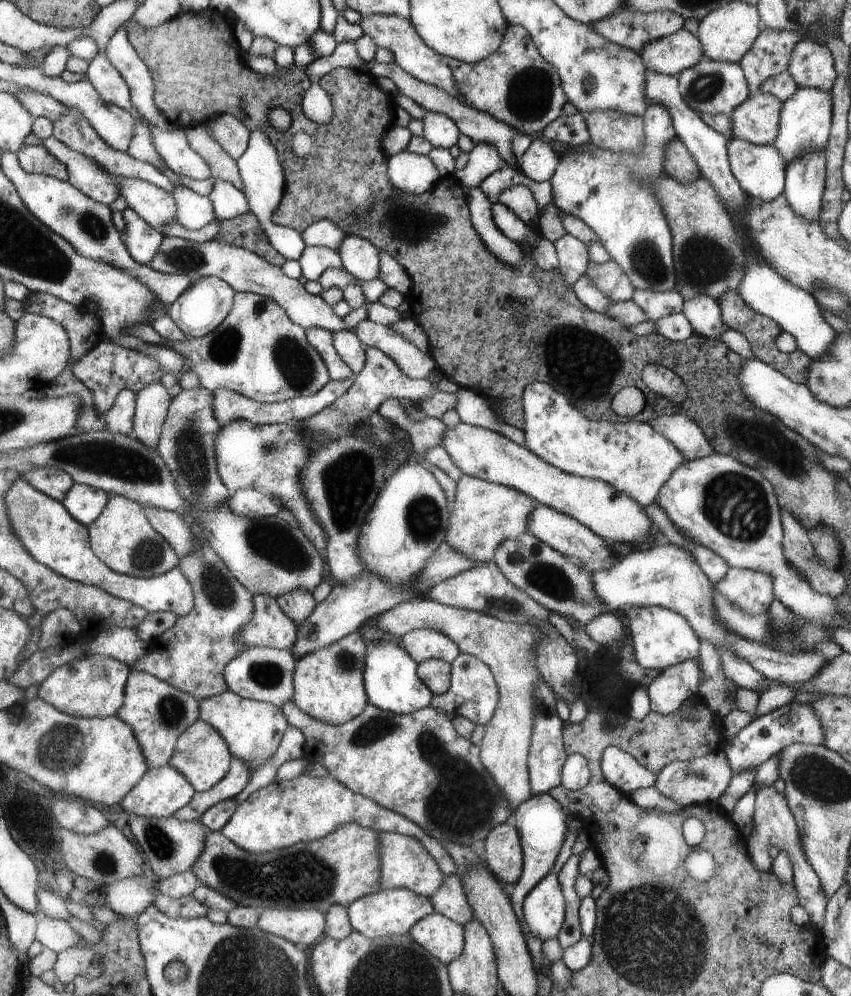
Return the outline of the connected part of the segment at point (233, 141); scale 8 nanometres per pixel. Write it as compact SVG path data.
M219 115L207 125L213 129L215 140L232 159L239 158L243 154L248 143L249 131L241 121L235 117Z

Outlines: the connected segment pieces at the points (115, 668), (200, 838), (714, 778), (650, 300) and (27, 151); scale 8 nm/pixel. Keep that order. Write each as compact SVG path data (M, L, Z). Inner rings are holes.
M84 655L56 668L37 688L38 696L61 712L76 717L113 716L124 705L125 687L132 669L113 657Z
M129 813L129 826L145 858L162 880L191 869L203 854L209 834L209 828L201 820L184 821L177 817L140 817Z
M721 751L709 753L688 761L672 761L667 763L657 774L653 786L657 792L662 793L683 808L689 806L706 806L715 803L724 793L732 777L726 754Z
M636 289L631 299L641 307L649 322L663 319L669 313L679 313L684 304L684 298L675 290L653 292Z
M25 145L18 152L21 166L28 173L51 175L62 181L69 181L70 174L63 164L45 145Z

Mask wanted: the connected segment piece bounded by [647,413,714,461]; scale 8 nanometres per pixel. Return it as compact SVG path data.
M662 414L647 423L655 433L666 438L683 455L685 461L708 457L714 453L699 427L683 414Z

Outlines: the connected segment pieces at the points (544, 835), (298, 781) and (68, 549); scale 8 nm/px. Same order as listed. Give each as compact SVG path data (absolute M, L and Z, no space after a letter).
M547 793L541 795L530 796L523 803L515 807L511 812L511 820L515 827L519 830L520 844L523 848L523 868L519 878L515 884L509 888L509 900L512 900L512 907L521 922L522 932L525 936L529 936L529 952L533 952L533 958L539 960L539 973L543 976L549 972L548 966L543 962L541 940L535 938L526 930L526 924L523 920L522 900L523 897L541 880L553 866L557 853L561 848L565 833L567 832L568 816L562 809L562 806L553 800Z
M301 773L291 780L268 782L251 792L245 800L236 805L233 814L221 832L239 848L252 853L268 853L295 843L306 843L335 831L347 823L357 823L378 833L381 831L412 836L437 860L444 876L456 872L456 864L437 839L429 836L419 825L404 816L375 804L369 797L351 792L340 781L328 775L314 777Z
M25 476L17 479L5 498L14 532L35 560L51 567L55 572L83 584L100 586L117 598L146 608L150 613L169 611L182 617L195 608L196 596L192 582L181 567L148 579L124 575L113 570L92 549L89 527L73 518L61 501L36 489Z

